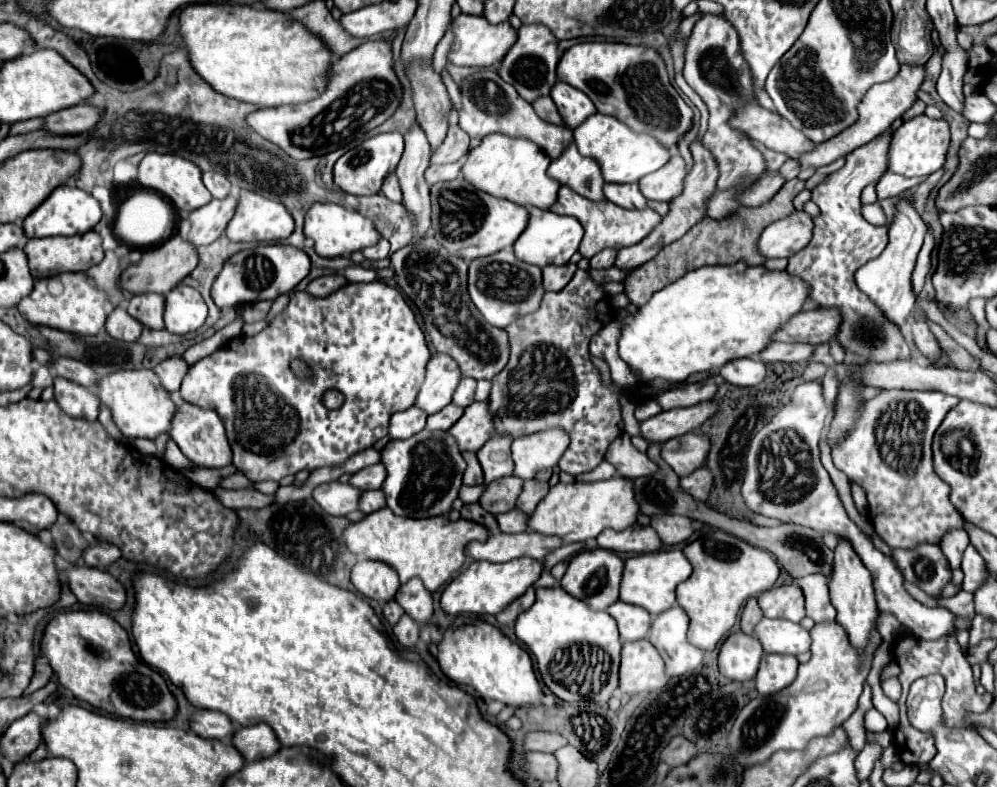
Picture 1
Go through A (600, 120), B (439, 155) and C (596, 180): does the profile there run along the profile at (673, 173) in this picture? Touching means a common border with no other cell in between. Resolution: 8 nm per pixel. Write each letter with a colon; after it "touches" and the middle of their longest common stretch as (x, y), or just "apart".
A: touches (657, 169)
B: apart
C: apart

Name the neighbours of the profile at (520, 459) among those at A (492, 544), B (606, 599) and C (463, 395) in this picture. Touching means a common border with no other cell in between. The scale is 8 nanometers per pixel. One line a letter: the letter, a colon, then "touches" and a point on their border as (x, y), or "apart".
A: apart
B: apart
C: apart

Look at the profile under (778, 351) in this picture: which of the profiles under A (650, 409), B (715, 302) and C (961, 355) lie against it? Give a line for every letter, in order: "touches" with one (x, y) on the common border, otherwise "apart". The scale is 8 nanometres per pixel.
A: apart
B: touches (764, 348)
C: apart

